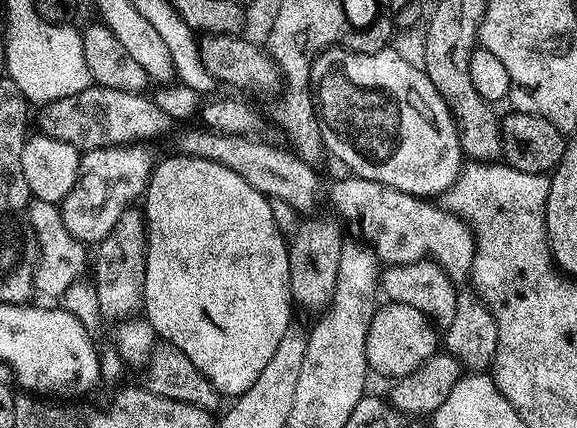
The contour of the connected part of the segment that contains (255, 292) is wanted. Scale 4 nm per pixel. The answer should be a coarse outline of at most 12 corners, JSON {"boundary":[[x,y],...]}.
{"boundary":[[230,168],[142,198],[142,313],[225,398],[293,324],[288,241]]}

